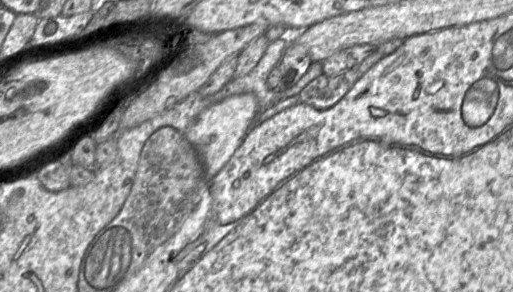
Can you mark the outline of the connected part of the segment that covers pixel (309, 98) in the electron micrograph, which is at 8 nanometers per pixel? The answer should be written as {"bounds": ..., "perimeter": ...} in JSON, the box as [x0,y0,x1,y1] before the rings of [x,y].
{"bounds":[300,67,360,110],"perimeter":[[[358,67],[348,69],[335,76],[322,74],[300,92],[300,103],[319,110],[331,108],[350,91],[360,77]]]}

